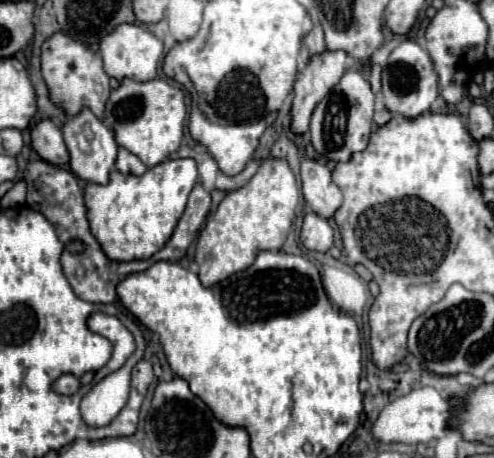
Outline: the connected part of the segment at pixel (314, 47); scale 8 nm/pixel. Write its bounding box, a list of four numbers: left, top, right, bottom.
[303,24,325,56]

